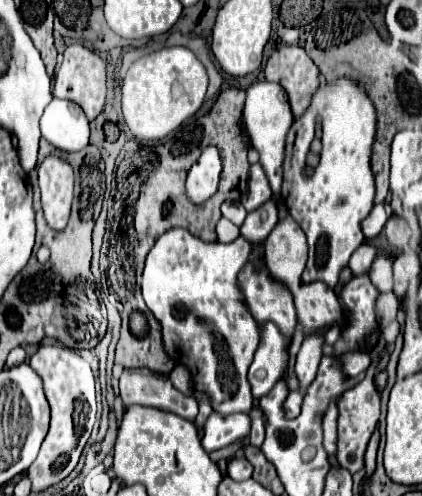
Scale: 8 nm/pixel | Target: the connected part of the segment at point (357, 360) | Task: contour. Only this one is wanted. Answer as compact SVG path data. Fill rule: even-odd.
M364 351L347 352L346 356L347 358L342 360L342 368L346 377L355 377L362 371L366 371L370 365L370 357Z

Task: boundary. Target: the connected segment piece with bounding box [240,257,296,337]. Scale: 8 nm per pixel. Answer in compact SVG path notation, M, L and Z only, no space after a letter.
M252 257L240 273L240 289L244 291L250 313L254 315L258 325L274 321L286 337L292 337L296 327L296 309L292 293L284 285L274 281L266 269L254 273Z

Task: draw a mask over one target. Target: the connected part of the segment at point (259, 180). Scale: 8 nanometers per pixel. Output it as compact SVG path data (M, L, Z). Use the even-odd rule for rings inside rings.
M260 163L250 167L250 183L248 183L248 199L244 201L244 207L248 211L258 209L262 203L266 203L272 197L272 189L270 183L264 175L264 169L260 167Z

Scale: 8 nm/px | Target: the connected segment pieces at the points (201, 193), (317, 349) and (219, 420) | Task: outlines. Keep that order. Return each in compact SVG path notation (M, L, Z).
M206 147L200 159L192 165L186 179L186 191L192 201L206 201L214 195L222 171L222 161L216 147Z
M320 331L304 335L302 347L296 355L296 375L300 379L300 393L306 393L306 387L314 381L318 363L322 359L322 345L324 345L324 335Z
M212 413L204 425L204 439L202 445L204 449L216 451L222 449L230 443L234 443L236 439L242 441L242 437L246 437L250 431L250 415L228 415L222 417L218 413Z

